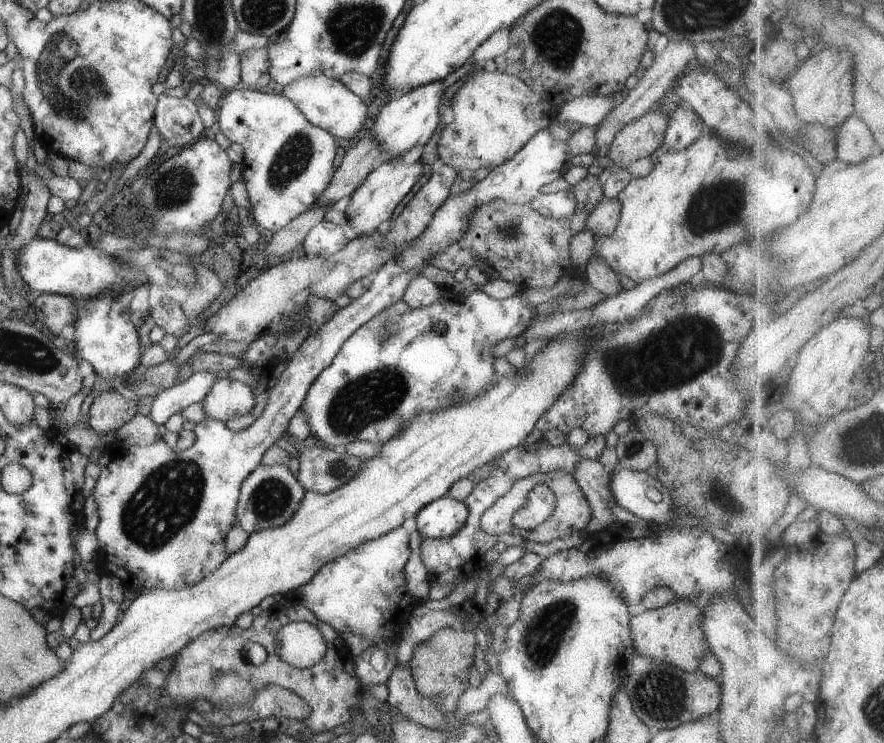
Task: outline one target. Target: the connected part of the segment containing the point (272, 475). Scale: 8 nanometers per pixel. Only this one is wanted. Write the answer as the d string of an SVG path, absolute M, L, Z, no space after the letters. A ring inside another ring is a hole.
M260 464L242 481L236 509L237 524L249 535L282 526L298 510L305 491L287 465Z

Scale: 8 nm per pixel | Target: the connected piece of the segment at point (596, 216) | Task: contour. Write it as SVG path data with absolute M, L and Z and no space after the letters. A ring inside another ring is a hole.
M605 197L588 215L585 230L592 237L610 236L619 223L621 202L618 197Z

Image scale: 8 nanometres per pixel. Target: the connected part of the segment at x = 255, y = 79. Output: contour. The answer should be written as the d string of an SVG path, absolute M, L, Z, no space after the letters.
M251 48L239 53L241 86L260 91L270 84L269 56L267 48Z

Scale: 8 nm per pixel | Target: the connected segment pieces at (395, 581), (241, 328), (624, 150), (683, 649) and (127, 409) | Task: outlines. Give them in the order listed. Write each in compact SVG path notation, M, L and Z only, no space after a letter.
M400 526L377 539L359 544L343 557L325 564L305 585L287 592L292 603L308 608L323 623L339 633L362 634L372 644L392 647L401 636L401 626L421 599L408 591L404 565L410 558L410 533Z
M385 229L376 231L373 235L364 235L353 239L346 243L346 246L340 252L332 254L332 256L315 257L308 259L307 257L296 258L276 264L276 266L264 270L263 272L253 273L245 278L241 289L233 296L224 307L217 310L211 317L205 321L205 331L214 332L219 336L219 342L243 342L249 345L251 342L257 341L266 335L272 336L288 336L292 337L305 325L307 320L307 302L312 297L324 299L326 302L334 302L339 296L345 294L350 285L364 277L370 277L374 271L379 268L393 256L399 255L410 243L405 243L398 247L397 245L387 246L385 242Z
M650 110L624 125L609 144L608 158L614 165L626 169L635 160L651 156L663 144L668 121L666 114Z
M676 598L674 602L659 609L646 609L630 619L630 630L635 652L659 663L679 668L687 673L696 673L699 662L710 653L709 646L701 629L701 608L689 600Z
M116 389L102 391L93 397L88 411L88 422L98 434L116 432L137 415L137 400L125 398Z

